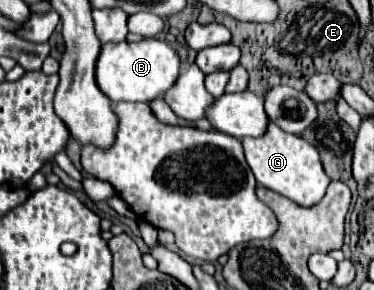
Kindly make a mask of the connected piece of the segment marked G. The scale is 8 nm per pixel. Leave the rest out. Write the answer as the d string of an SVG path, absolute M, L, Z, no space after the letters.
M270 125L270 131L266 131L266 135L252 139L246 137L242 139L244 145L244 153L246 153L246 161L250 165L250 169L254 171L256 181L262 187L268 187L292 201L296 201L302 207L312 207L316 203L322 201L322 197L326 195L326 189L330 185L330 177L326 175L322 161L320 161L320 153L302 137L292 135L282 131L278 125Z

